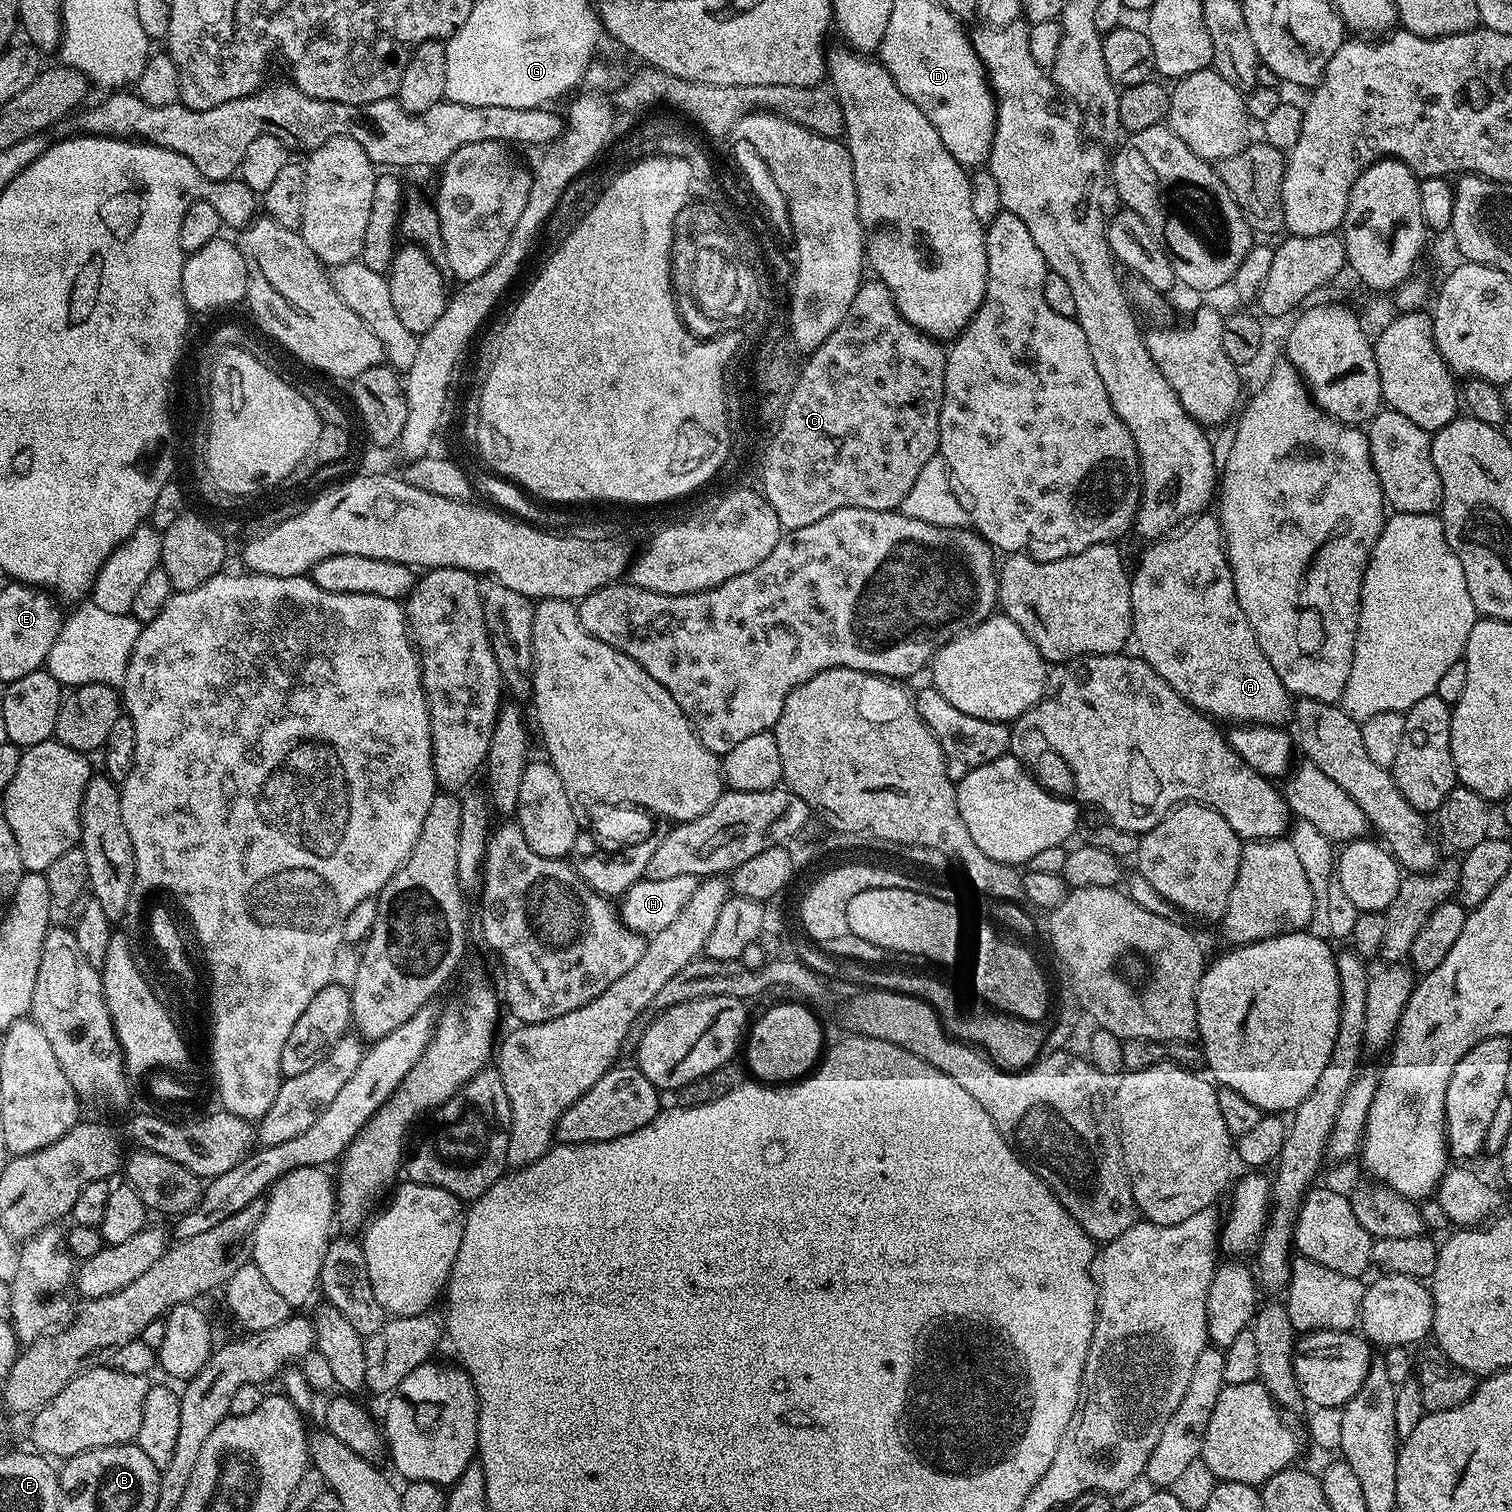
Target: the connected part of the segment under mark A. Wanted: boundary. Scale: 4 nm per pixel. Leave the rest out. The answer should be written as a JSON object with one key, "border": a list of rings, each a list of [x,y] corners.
{"border":[[[1197,514],[1191,519],[1187,521],[1183,526],[1177,527],[1175,531],[1171,534],[1162,535],[1159,538],[1153,539],[1151,541],[1152,544],[1149,546],[1148,549],[1145,550],[1144,553],[1140,556],[1140,561],[1136,564],[1136,572],[1135,568],[1134,571],[1131,573],[1130,576],[1130,583],[1132,586],[1132,634],[1131,639],[1134,641],[1136,640],[1136,644],[1140,649],[1138,649],[1138,655],[1140,659],[1145,660],[1145,662],[1153,668],[1156,673],[1159,674],[1161,678],[1174,689],[1178,695],[1180,695],[1186,703],[1190,705],[1191,708],[1196,708],[1200,712],[1203,712],[1205,716],[1209,718],[1215,718],[1217,721],[1220,720],[1232,720],[1228,722],[1239,722],[1242,724],[1270,724],[1273,726],[1280,726],[1283,725],[1285,722],[1284,719],[1291,717],[1294,712],[1294,700],[1293,697],[1288,693],[1286,690],[1286,686],[1282,682],[1282,678],[1278,678],[1278,674],[1274,674],[1274,666],[1270,666],[1270,658],[1266,658],[1266,654],[1262,654],[1262,646],[1258,646],[1258,638],[1254,634],[1254,630],[1250,626],[1250,622],[1246,622],[1246,614],[1242,614],[1242,606],[1238,606],[1238,598],[1234,594],[1234,578],[1232,577],[1232,571],[1230,570],[1230,566],[1228,565],[1228,553],[1224,546],[1224,533],[1220,530],[1220,522],[1219,519],[1215,515],[1208,516],[1209,514]]]}

